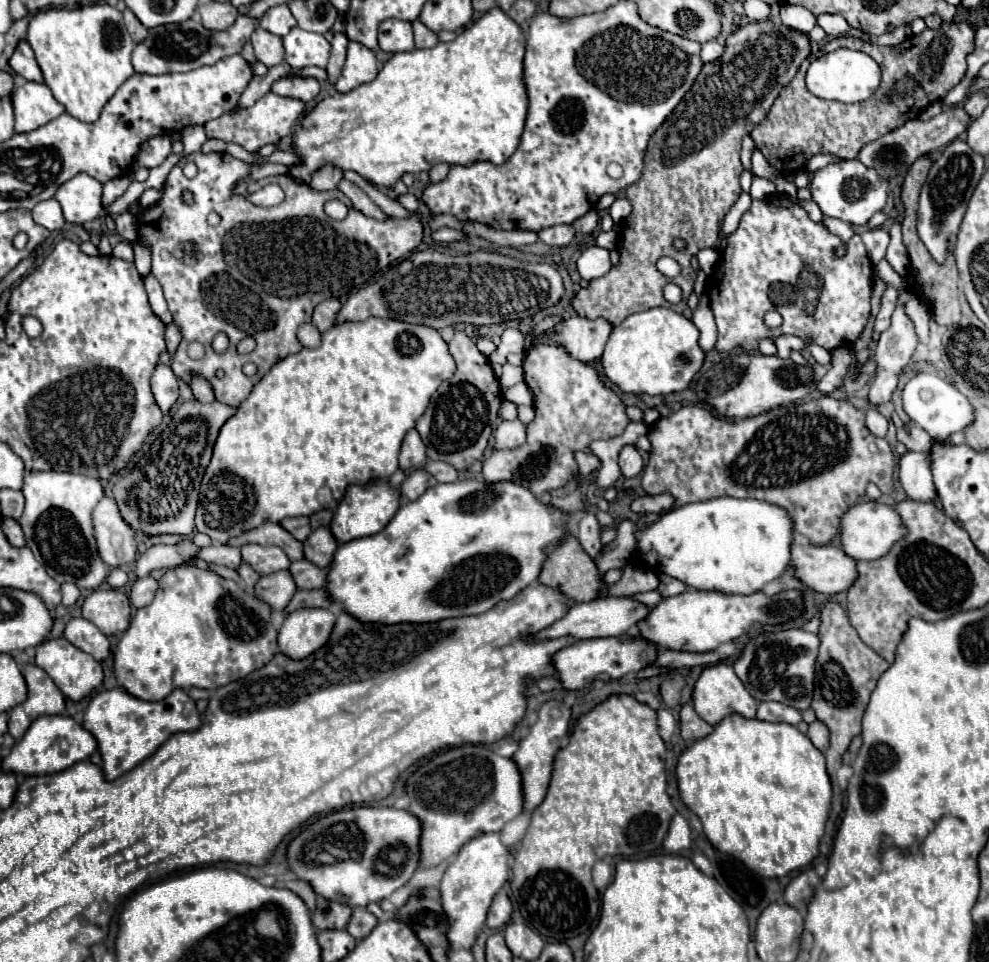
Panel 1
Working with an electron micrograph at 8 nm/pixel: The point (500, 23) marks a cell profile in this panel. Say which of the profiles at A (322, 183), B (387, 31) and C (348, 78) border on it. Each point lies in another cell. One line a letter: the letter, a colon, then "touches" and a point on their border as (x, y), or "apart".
A: touches (325, 166)
B: touches (403, 51)
C: touches (360, 84)

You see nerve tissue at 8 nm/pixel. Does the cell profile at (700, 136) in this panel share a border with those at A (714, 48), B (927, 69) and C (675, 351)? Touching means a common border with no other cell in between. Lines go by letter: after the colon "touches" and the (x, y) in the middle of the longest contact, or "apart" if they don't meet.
A: touches (717, 59)
B: touches (776, 96)
C: touches (646, 310)

